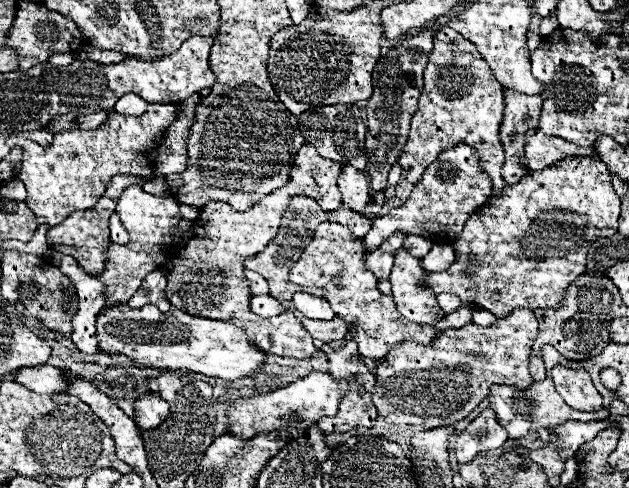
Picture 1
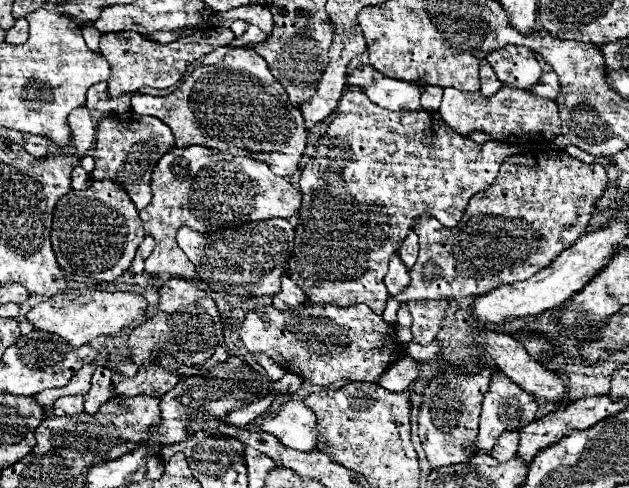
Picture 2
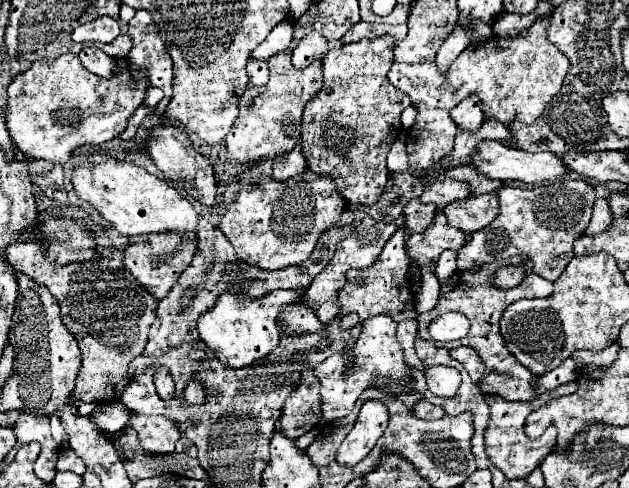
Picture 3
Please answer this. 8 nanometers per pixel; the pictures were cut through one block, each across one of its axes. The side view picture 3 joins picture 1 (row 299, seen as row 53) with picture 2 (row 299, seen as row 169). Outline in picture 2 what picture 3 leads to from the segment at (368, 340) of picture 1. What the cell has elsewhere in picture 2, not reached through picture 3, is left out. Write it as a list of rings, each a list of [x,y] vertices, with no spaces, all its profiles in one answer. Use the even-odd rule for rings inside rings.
[[[348,86],[336,108],[336,118],[316,142],[316,154],[302,168],[300,192],[304,200],[298,210],[288,276],[314,304],[336,304],[344,308],[366,304],[382,316],[388,300],[388,290],[384,286],[388,262],[412,230],[412,222],[420,214],[430,214],[442,226],[456,226],[466,208],[466,200],[496,180],[498,170],[508,156],[522,152],[522,144],[510,146],[504,142],[488,142],[486,146],[476,146],[460,134],[450,132],[450,128],[438,120],[436,110],[390,112],[370,102],[362,88]]]

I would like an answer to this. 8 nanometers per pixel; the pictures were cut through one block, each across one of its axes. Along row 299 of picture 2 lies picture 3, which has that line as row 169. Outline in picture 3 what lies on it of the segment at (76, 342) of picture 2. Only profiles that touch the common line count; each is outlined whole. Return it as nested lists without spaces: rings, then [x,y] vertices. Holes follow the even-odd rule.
[[[94,154],[74,168],[72,184],[78,196],[90,202],[126,238],[166,232],[198,234],[200,216],[194,206],[180,196],[176,188],[148,174],[140,166],[116,162],[112,156]]]

